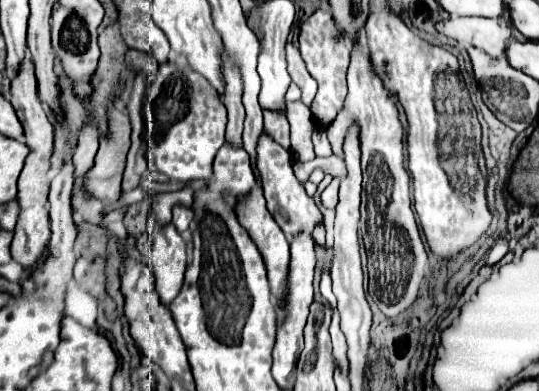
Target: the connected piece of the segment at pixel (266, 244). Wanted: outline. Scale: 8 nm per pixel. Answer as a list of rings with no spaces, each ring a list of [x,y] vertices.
[[[259,173],[257,175],[257,189],[239,201],[237,205],[237,215],[239,215],[239,221],[241,225],[249,231],[249,235],[253,237],[255,245],[259,247],[263,259],[265,259],[265,265],[267,265],[267,277],[269,277],[269,285],[271,285],[271,291],[273,295],[277,297],[277,301],[281,303],[283,297],[285,297],[285,285],[287,285],[287,269],[289,269],[289,243],[285,239],[285,235],[281,233],[279,225],[273,221],[273,217],[269,215],[267,207],[265,207],[265,197],[263,197],[263,189],[261,189],[261,181],[259,181]]]

